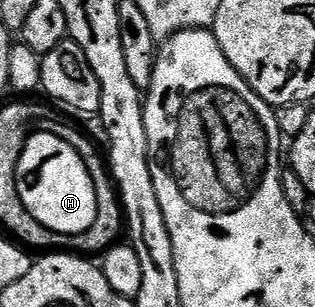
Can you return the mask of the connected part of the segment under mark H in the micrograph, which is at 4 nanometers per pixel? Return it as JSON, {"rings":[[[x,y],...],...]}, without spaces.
{"rings":[[[33,131],[24,143],[16,167],[18,194],[30,210],[37,225],[48,232],[76,236],[96,220],[96,191],[87,166],[82,162],[75,143],[63,140],[52,132]]]}

